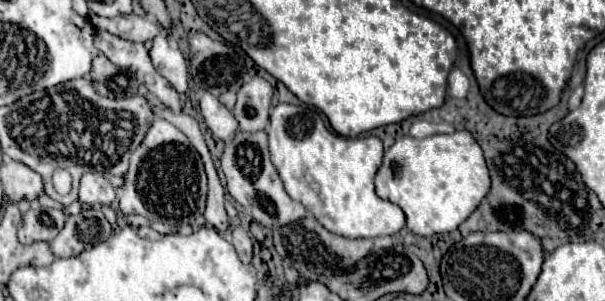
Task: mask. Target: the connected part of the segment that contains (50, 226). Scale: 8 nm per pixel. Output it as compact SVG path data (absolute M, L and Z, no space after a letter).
M32 202L32 208L24 214L22 226L18 230L20 244L32 242L50 242L64 226L64 212L56 208L42 208L38 202Z

